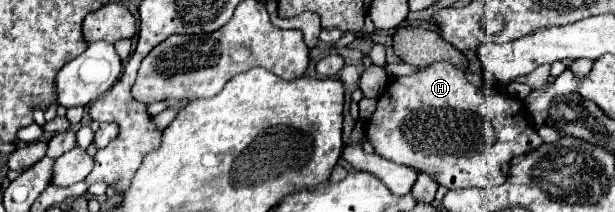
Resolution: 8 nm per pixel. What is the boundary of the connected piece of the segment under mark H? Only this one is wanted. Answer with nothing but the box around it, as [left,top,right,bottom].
[366,63,542,189]

